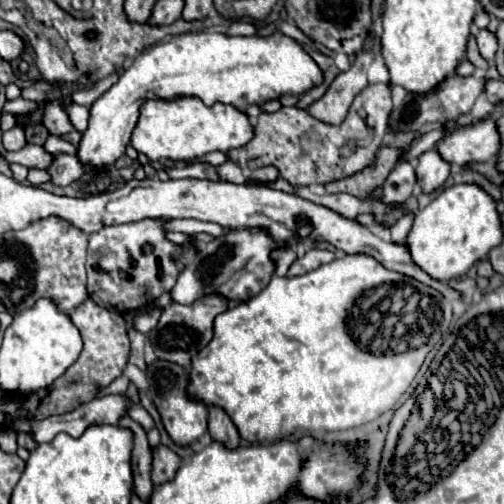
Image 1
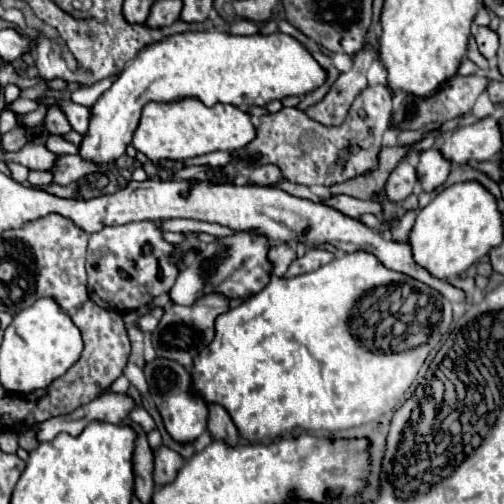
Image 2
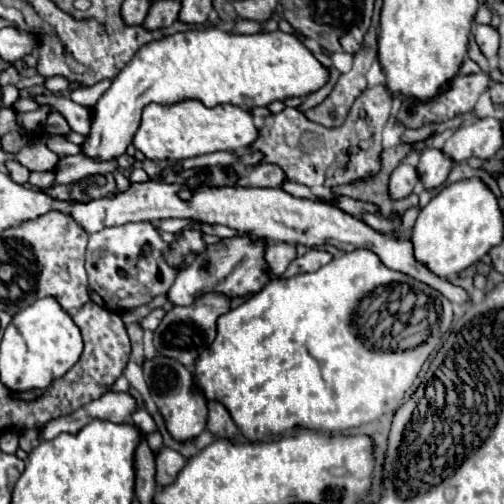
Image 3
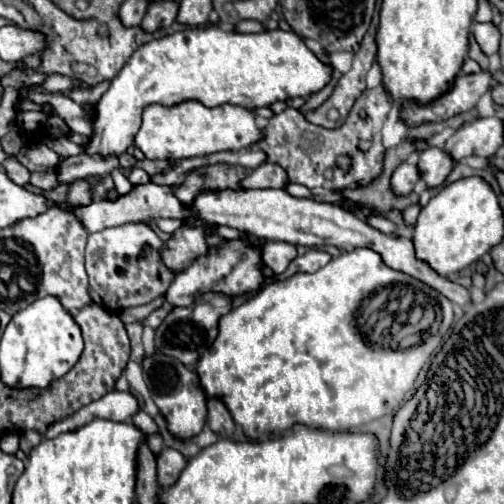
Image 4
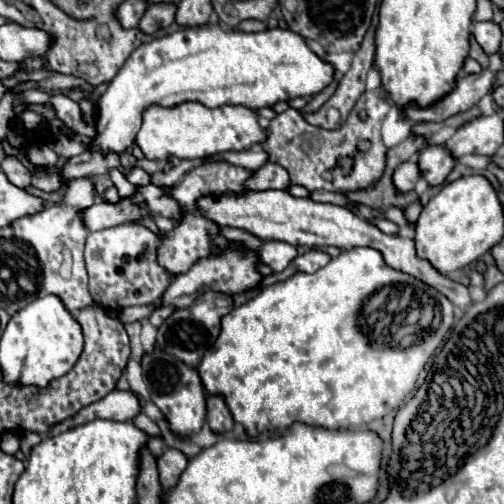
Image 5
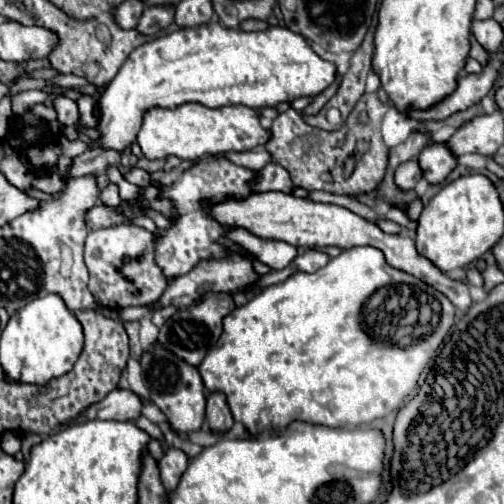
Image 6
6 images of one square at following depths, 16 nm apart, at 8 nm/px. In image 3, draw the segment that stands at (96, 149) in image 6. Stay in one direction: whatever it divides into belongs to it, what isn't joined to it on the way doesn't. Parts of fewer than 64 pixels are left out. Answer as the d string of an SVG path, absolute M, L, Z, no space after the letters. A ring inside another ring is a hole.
M84 154L60 158L56 166L56 182L58 184L72 184L86 176L106 176L118 168L118 160L98 160Z

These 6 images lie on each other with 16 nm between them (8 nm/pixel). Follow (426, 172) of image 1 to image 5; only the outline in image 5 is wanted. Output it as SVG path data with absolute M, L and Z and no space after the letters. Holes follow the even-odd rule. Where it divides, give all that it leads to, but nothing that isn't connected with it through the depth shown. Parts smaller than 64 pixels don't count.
M426 146L418 156L418 166L426 182L438 186L456 166L456 158L444 146Z

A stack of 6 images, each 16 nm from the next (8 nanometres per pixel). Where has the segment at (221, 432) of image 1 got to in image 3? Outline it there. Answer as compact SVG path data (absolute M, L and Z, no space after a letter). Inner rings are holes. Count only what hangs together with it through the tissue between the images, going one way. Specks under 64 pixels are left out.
M216 400L208 402L208 430L218 438L228 438L228 440L234 440L234 434L236 434L236 424L232 416Z

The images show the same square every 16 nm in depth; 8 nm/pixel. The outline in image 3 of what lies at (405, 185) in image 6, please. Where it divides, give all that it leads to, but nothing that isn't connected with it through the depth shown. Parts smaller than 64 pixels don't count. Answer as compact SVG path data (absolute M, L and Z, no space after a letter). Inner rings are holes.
M402 162L390 176L390 194L392 198L404 198L414 190L414 184L418 182L418 170L406 162Z

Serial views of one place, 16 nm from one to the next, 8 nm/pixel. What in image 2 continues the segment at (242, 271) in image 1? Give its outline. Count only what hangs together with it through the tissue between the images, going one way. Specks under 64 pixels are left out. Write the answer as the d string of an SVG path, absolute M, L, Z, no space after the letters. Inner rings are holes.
M236 232L234 236L206 244L204 252L194 256L192 264L186 264L186 268L178 274L176 284L168 292L170 302L188 306L208 292L218 292L228 298L250 298L258 294L270 282L272 266L266 260L268 248L270 240L264 240L264 236L256 236L254 232Z

